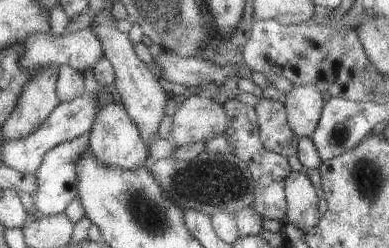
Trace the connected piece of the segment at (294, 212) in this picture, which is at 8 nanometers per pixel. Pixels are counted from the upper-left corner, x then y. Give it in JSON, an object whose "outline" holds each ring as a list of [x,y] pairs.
{"outline":[[[291,171],[285,181],[288,211],[284,224],[292,223],[296,229],[306,232],[318,223],[318,197],[316,189],[302,171]]]}

